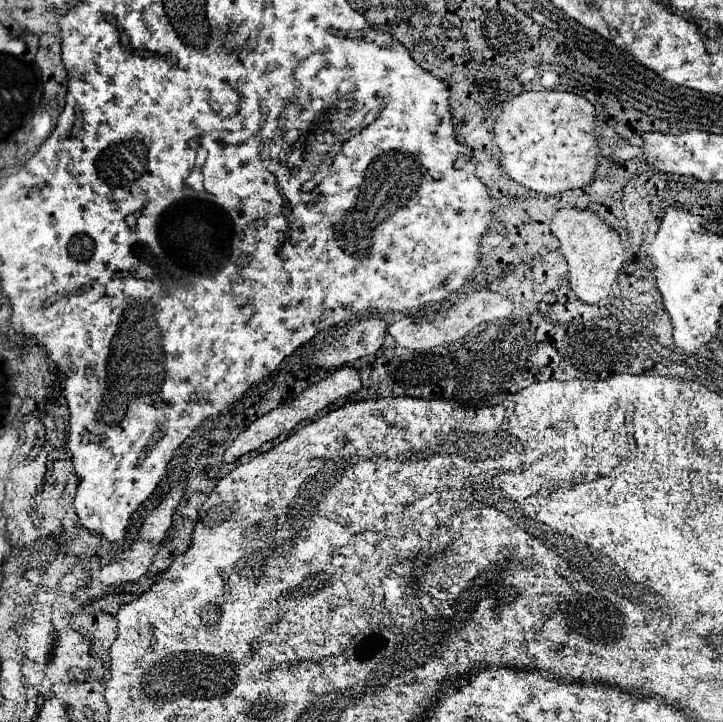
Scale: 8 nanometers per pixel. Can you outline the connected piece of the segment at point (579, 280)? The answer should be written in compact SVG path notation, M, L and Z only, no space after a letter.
M570 210L570 234L568 238L558 238L560 248L568 260L568 280L570 288L576 294L576 298L584 304L600 304L612 290L612 284L616 282L620 274L620 258L624 258L624 248L620 242L620 236L608 228L598 218L598 230L586 226L590 220L596 220L596 214L590 214L588 210Z

